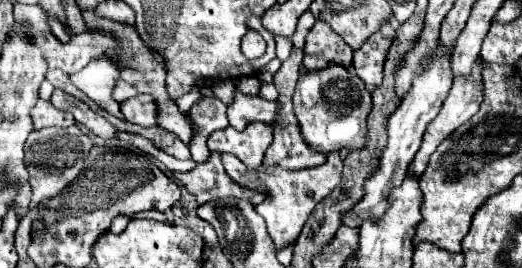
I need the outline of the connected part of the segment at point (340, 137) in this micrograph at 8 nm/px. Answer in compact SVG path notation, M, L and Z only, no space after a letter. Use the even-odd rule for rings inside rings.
M342 66L306 72L298 78L292 104L300 126L300 136L312 150L330 154L342 148L364 148L368 134L366 120L372 110L372 96L368 94L364 82L356 74L350 74Z

